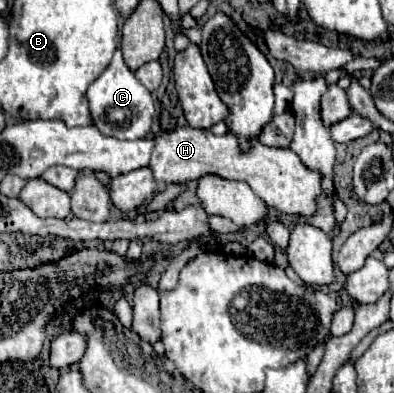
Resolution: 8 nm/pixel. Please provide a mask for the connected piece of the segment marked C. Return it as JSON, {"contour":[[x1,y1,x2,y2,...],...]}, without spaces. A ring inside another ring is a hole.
{"contour":[[119,48,115,50,115,56,111,64,105,68,105,72,89,86,87,98,89,98,93,124,99,128,101,134,119,140,137,140,137,138,145,138,151,132,151,124,155,116,155,104,151,92,125,66]]}

